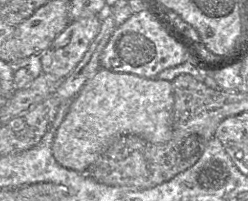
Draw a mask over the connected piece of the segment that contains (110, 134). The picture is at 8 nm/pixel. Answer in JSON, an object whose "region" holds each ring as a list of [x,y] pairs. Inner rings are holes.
{"region":[[[99,68],[72,99],[69,112],[54,136],[53,156],[61,166],[79,173],[87,173],[88,168],[109,145],[122,135],[137,135],[153,144],[166,143],[172,137],[173,105],[172,82]]]}

